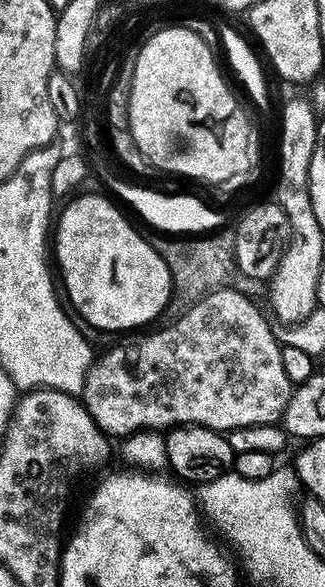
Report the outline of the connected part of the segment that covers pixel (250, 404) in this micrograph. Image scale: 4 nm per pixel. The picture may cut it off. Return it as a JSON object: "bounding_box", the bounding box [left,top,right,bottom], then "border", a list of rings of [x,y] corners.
{"bounding_box":[82,286,294,438],"border":[[[233,286],[216,288],[213,292],[208,292],[202,299],[196,303],[187,305],[184,312],[177,318],[173,324],[168,324],[165,328],[160,328],[157,332],[152,332],[149,336],[144,336],[141,340],[136,340],[133,344],[120,344],[117,348],[112,348],[109,352],[104,352],[95,357],[92,361],[92,367],[89,368],[84,383],[82,393],[82,403],[87,408],[88,413],[94,418],[94,422],[104,431],[104,435],[109,438],[127,438],[135,432],[146,432],[149,430],[171,430],[179,428],[185,424],[197,424],[203,428],[212,428],[215,432],[231,434],[237,428],[249,428],[255,424],[280,424],[284,418],[294,385],[290,378],[286,378],[286,370],[282,367],[282,354],[280,349],[282,345],[275,340],[271,333],[271,323],[269,317],[260,313],[260,308],[244,292],[239,292]]]}

